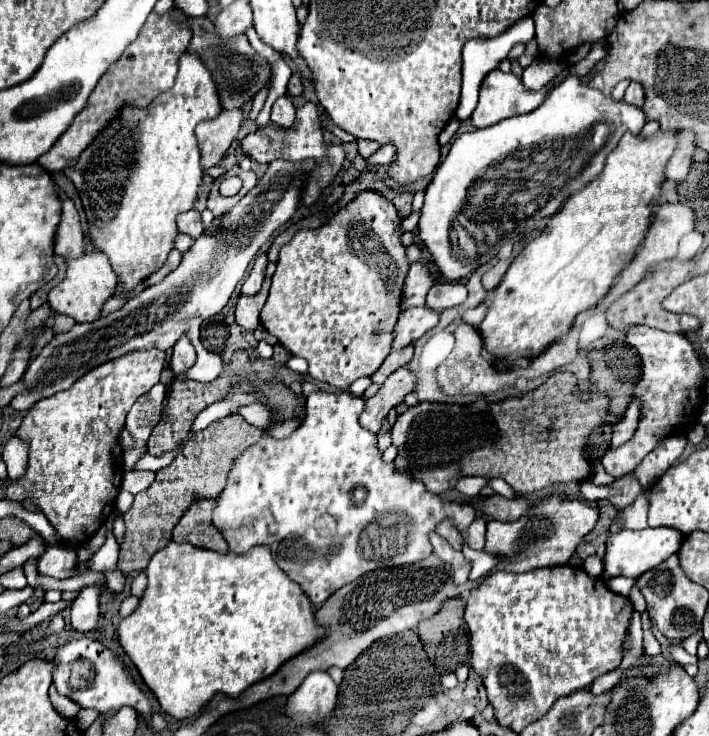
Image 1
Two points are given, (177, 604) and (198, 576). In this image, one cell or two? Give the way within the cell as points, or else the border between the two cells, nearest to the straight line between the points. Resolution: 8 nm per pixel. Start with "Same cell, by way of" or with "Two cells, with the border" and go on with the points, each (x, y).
Same cell, by way of (188, 589)

